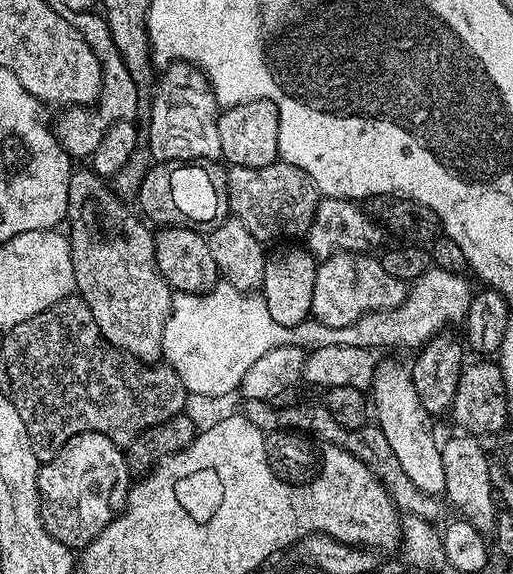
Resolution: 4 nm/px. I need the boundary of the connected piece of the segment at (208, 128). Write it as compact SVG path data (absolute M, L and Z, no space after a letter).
M185 61L171 62L162 73L159 83L157 81L155 85L157 89L149 111L147 133L145 129L145 147L150 158L157 163L218 162L223 156L221 135L217 135L219 113L215 94L204 74Z

